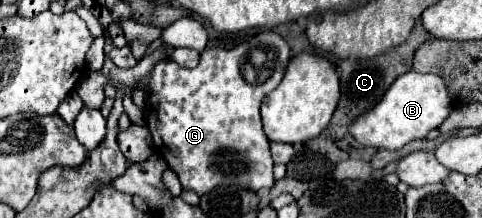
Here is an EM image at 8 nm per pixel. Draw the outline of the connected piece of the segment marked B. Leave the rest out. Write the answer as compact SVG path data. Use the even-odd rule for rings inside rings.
M409 71L407 75L401 75L391 89L387 89L387 95L383 95L379 105L375 105L375 111L367 111L363 119L357 119L357 123L351 125L351 135L365 147L395 151L409 141L425 139L429 131L437 129L449 117L451 111L451 97L439 75Z

